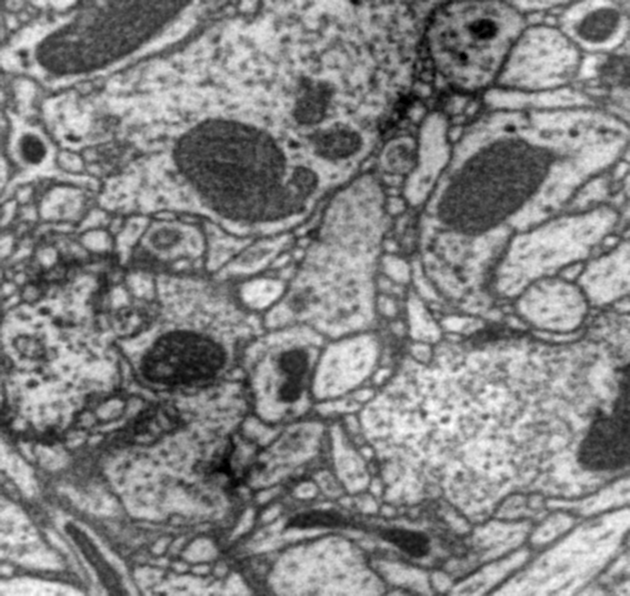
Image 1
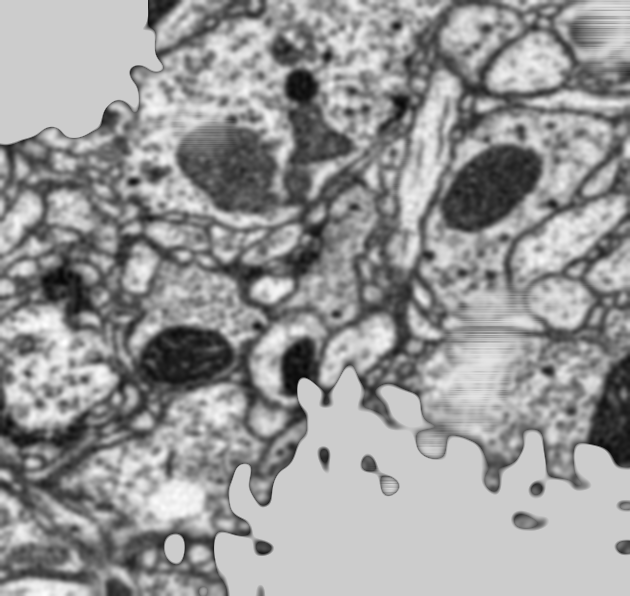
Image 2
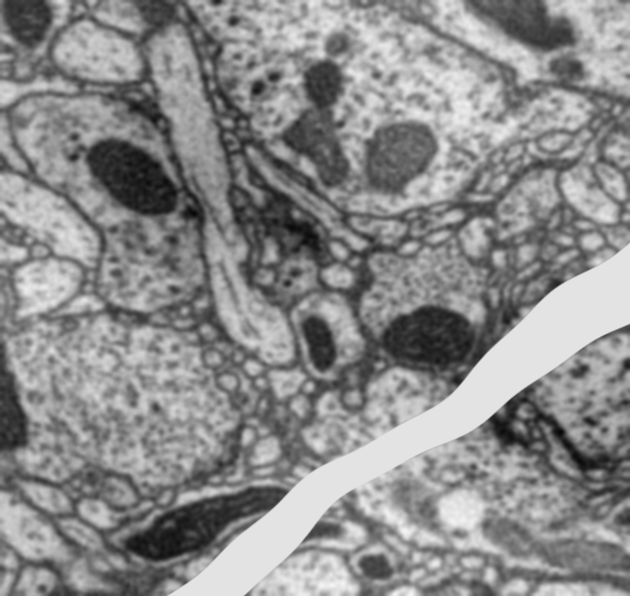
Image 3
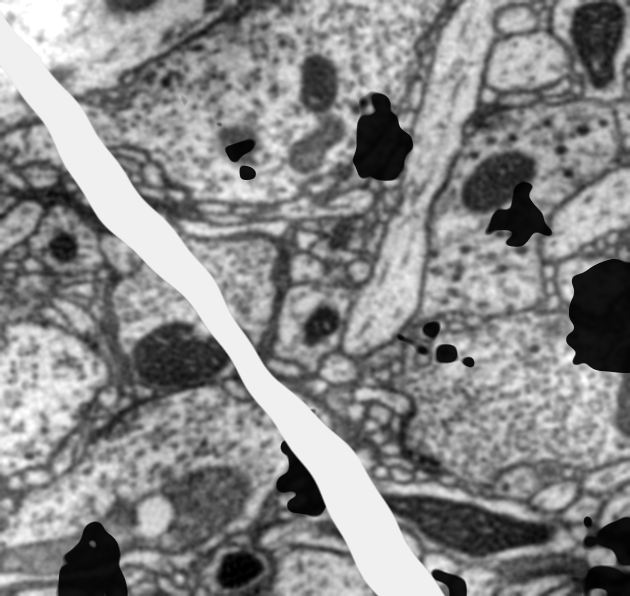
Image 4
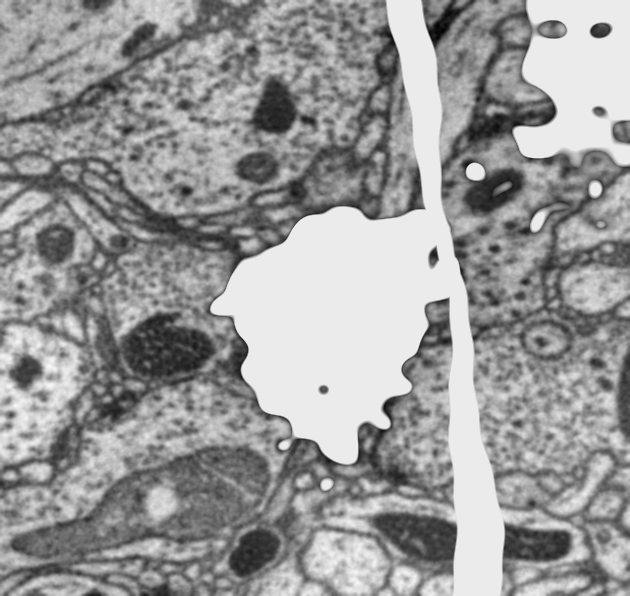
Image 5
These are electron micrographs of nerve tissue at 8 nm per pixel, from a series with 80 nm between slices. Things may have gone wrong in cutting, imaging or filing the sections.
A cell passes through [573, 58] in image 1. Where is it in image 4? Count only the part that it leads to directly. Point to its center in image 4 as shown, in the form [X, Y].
[528, 63]

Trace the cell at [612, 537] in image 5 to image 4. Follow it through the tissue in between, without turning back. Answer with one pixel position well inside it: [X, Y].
[607, 558]

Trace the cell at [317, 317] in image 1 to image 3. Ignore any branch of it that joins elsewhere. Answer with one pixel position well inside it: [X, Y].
[299, 273]

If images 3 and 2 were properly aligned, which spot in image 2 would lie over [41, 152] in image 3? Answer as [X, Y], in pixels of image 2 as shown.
[576, 167]

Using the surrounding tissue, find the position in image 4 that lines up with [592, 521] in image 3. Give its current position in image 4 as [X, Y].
[25, 527]

